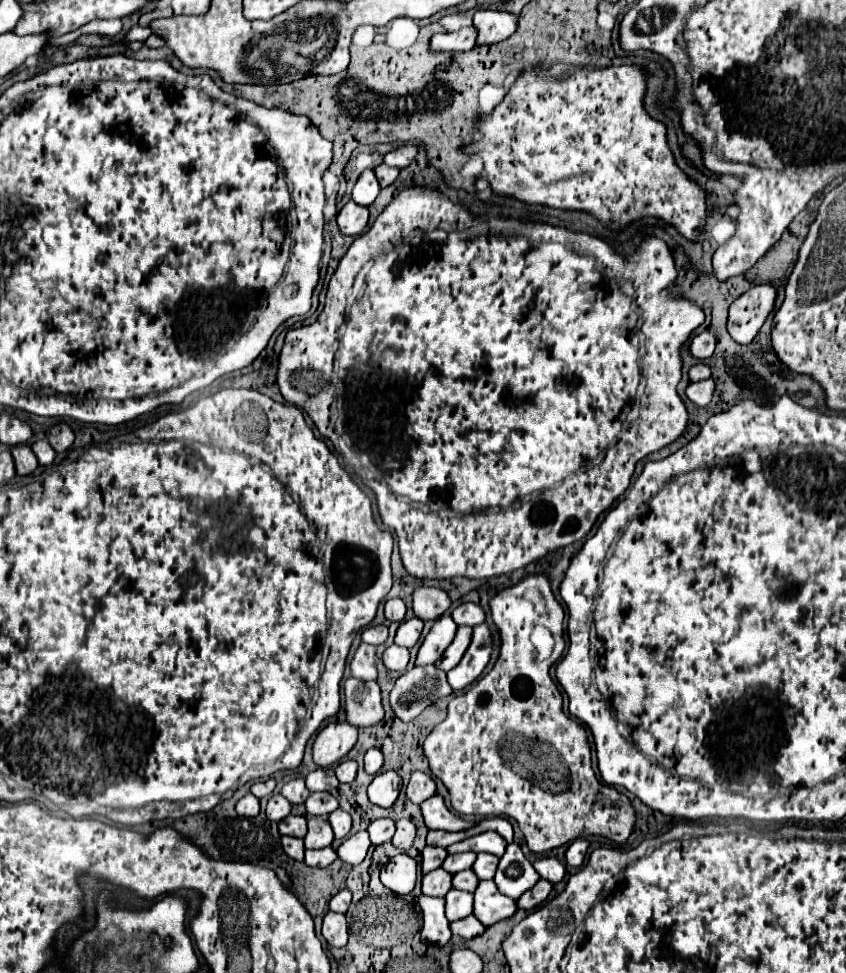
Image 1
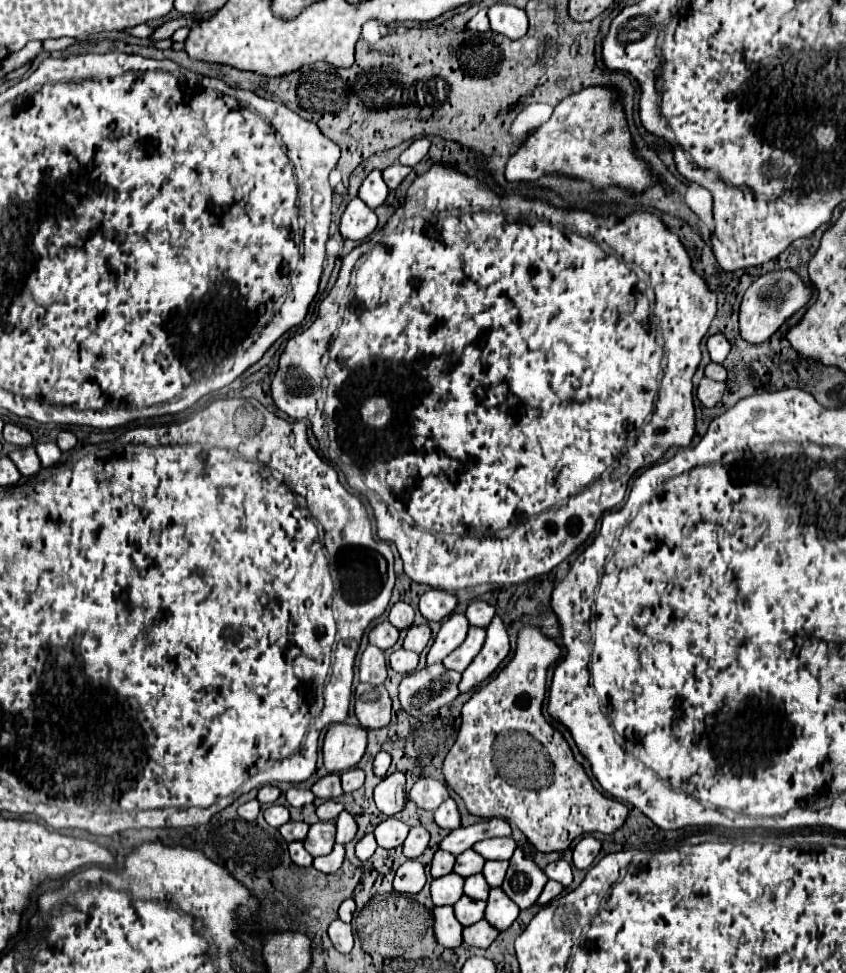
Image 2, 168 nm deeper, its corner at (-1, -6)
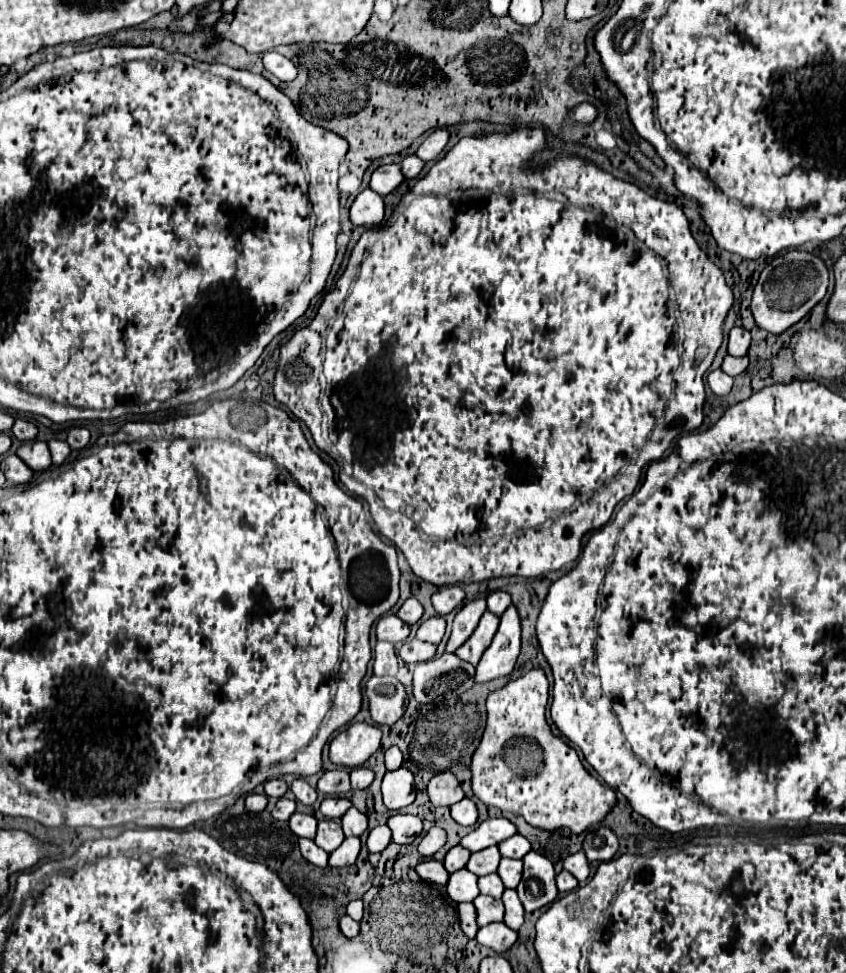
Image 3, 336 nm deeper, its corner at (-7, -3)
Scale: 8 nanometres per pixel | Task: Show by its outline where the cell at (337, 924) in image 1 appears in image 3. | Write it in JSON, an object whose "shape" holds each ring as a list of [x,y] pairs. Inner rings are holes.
{"shape":[[[343,916],[339,922],[339,928],[347,938],[355,938],[359,934],[359,924],[351,916]]]}

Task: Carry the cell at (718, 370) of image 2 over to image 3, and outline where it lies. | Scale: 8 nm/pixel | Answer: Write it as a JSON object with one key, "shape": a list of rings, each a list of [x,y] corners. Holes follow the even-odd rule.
{"shape":[[[725,356],[723,358],[723,364],[721,364],[721,370],[729,376],[737,376],[741,374],[749,364],[749,358],[733,358],[733,356]]]}

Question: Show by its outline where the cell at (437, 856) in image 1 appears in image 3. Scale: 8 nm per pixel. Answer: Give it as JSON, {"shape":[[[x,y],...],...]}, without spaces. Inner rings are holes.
{"shape":[[[455,846],[455,848],[451,848],[451,850],[447,852],[447,856],[445,856],[445,860],[443,860],[443,866],[445,866],[447,872],[451,874],[451,872],[455,872],[455,870],[459,870],[459,868],[465,868],[469,856],[471,856],[469,850],[465,850],[463,846]]]}

